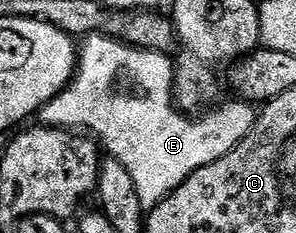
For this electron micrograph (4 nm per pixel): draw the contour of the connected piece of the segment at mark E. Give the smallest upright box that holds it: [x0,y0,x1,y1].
[42,40,245,212]

